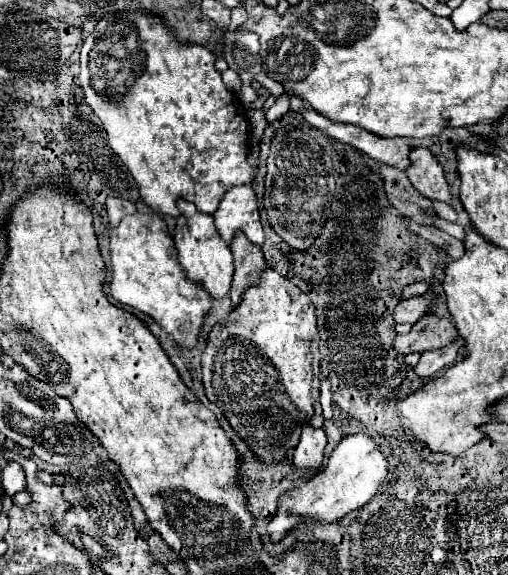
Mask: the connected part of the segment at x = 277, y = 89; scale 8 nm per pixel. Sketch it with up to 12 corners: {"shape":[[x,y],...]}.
{"shape":[[225,34],[225,60],[241,80],[241,100],[253,102],[251,82],[275,98],[283,86],[271,80],[259,58],[259,36]]}

